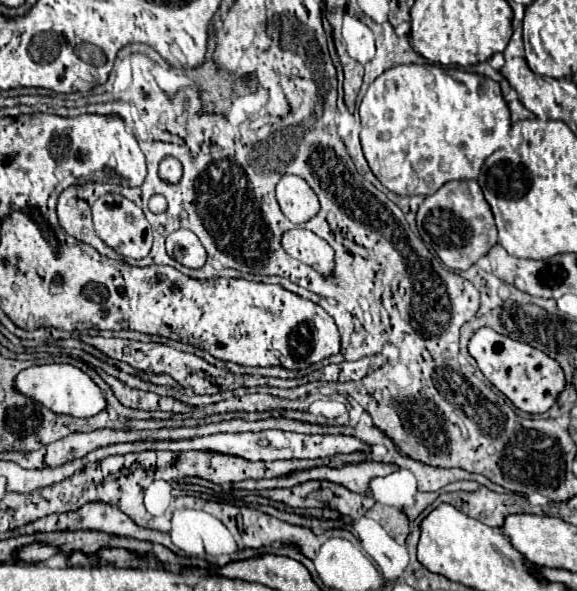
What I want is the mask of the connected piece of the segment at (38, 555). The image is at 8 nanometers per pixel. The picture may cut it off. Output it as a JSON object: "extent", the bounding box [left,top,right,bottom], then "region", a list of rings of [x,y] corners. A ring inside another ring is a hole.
{"extent":[16,544,58,564],"region":[[[30,544],[30,548],[22,548],[22,552],[16,554],[18,562],[32,562],[32,564],[40,564],[46,562],[50,556],[56,556],[58,552],[54,552],[54,548],[46,548],[46,544]]]}

